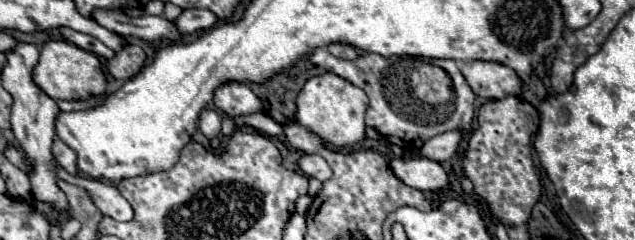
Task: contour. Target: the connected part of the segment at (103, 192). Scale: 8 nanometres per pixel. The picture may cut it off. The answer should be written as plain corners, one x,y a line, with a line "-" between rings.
59,167
59,179
79,185
83,189
89,191
91,199
95,201
95,205
101,209
103,215
115,219
115,221
131,221
133,219
133,209
127,203
127,199
119,193
117,187
113,185
105,185
97,179
89,179
89,177
77,177
77,175
69,175
65,169

